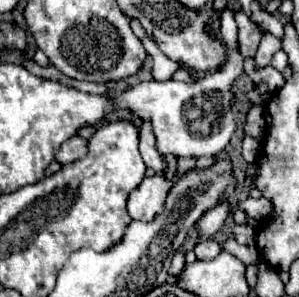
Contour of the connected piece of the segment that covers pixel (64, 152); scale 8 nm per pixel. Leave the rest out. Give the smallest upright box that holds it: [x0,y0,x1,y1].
[54,138,86,164]

